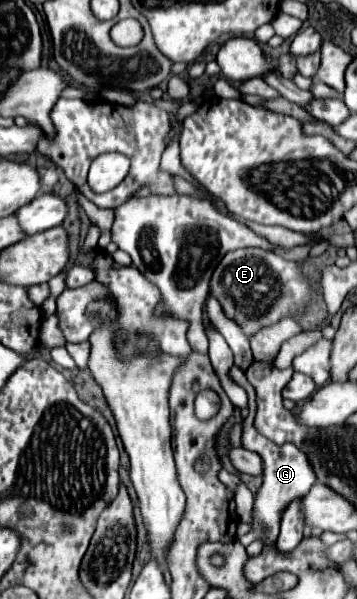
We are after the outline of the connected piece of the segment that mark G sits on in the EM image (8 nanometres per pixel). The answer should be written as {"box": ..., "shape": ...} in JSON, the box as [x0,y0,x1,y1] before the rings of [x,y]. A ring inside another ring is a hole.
{"box":[230,365,314,545],"shape":[[[233,365],[230,372],[230,377],[238,385],[243,387],[248,395],[249,414],[244,423],[242,423],[242,447],[256,451],[262,461],[264,461],[264,483],[258,489],[256,497],[254,497],[254,509],[252,509],[252,521],[250,521],[250,531],[240,537],[242,545],[250,545],[252,541],[260,539],[264,545],[274,545],[280,533],[280,521],[284,515],[284,509],[294,501],[300,499],[302,495],[306,495],[306,491],[310,491],[310,487],[314,485],[314,471],[310,471],[310,463],[306,463],[306,455],[302,455],[302,451],[298,451],[294,445],[274,445],[270,443],[266,437],[262,437],[256,429],[254,429],[254,418],[257,410],[256,392],[253,386],[248,382],[245,372],[237,366]]]}

